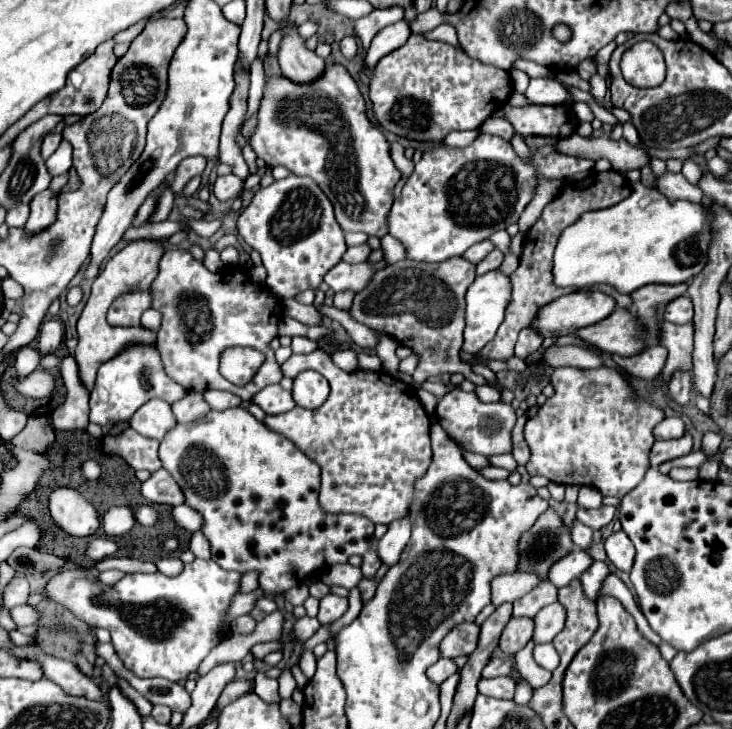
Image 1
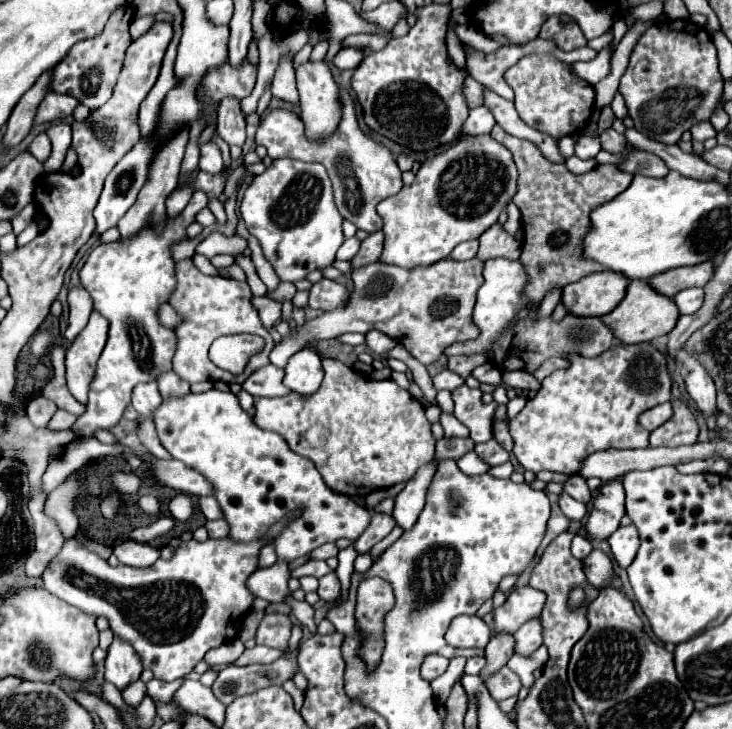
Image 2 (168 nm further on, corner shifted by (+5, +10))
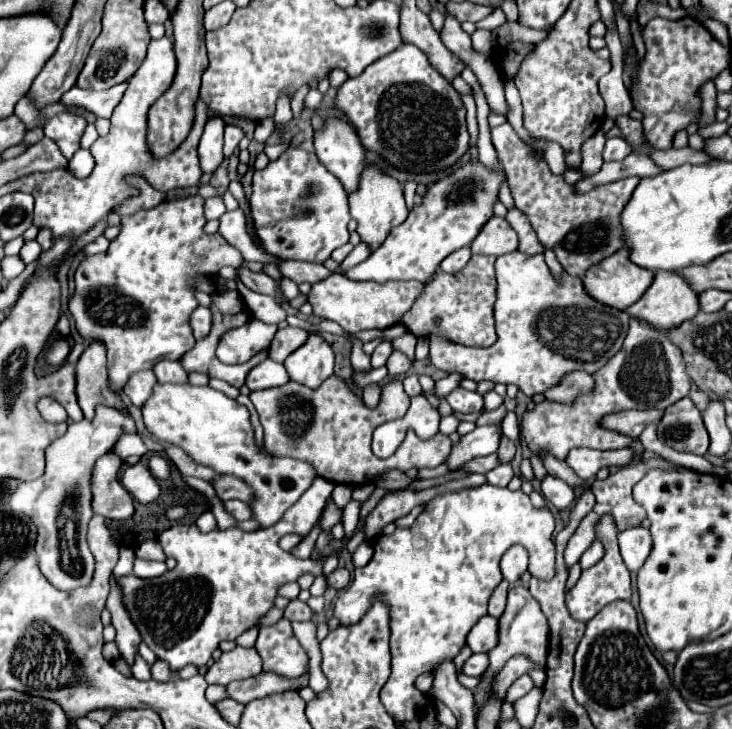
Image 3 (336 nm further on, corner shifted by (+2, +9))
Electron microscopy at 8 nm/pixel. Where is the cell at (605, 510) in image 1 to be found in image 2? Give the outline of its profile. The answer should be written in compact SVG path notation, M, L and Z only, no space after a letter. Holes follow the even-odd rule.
M580 474L570 476L570 480L564 484L564 492L570 494L572 498L576 498L578 502L584 502L584 504L588 504L590 498L592 498L592 494L590 494L590 490L586 486L586 480Z

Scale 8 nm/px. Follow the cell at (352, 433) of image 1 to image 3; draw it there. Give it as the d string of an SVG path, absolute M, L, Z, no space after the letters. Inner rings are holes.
M337 375L329 377L319 389L303 387L301 383L285 383L285 387L271 387L267 391L253 391L249 395L253 401L259 421L265 431L265 451L275 457L291 457L309 463L319 477L331 483L345 483L351 487L373 481L377 475L389 469L409 471L411 467L437 467L451 453L451 439L437 433L429 441L421 441L415 431L407 431L405 441L399 449L387 457L379 459L371 451L373 431L393 419L401 419L409 407L409 395L403 391L399 379L383 387L381 403L375 409L365 407L365 403L345 385Z

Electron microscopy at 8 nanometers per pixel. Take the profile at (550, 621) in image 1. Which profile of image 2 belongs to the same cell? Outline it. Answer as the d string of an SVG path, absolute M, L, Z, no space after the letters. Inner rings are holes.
M532 618L528 620L524 626L520 626L520 630L516 630L514 638L516 638L516 652L518 654L532 654L538 646L542 646L542 626L540 626L540 618Z

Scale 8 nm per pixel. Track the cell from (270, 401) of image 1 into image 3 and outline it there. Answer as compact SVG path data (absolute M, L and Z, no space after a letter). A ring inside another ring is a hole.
M265 359L249 371L245 385L251 391L259 391L259 389L269 389L269 387L281 387L287 381L289 381L289 375L287 375L283 363L275 363L271 359Z

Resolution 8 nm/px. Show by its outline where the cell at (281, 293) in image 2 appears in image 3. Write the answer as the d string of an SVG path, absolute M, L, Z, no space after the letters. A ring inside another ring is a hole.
M241 265L239 267L239 279L243 281L245 287L249 287L251 291L255 293L265 293L265 295L271 295L277 299L277 303L281 303L281 289L279 289L279 283L273 281L269 275L265 273L255 273L251 271L247 265Z

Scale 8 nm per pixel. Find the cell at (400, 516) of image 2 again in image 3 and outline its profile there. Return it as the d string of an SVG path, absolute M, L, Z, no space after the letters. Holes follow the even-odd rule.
M483 425L475 431L461 437L461 443L453 445L453 451L449 459L445 461L451 471L459 469L465 461L479 457L479 455L491 455L499 447L499 439L503 437L501 425Z

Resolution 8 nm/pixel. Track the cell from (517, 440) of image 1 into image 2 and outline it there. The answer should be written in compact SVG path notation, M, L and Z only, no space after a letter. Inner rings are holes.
M500 404L494 416L494 440L506 450L512 452L512 436L510 436L510 428L508 428L508 416L506 416L506 406Z

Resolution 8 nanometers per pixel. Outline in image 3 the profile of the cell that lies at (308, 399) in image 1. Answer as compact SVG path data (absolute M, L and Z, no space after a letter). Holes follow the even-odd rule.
M309 333L307 343L285 359L285 369L289 377L305 387L317 389L325 379L333 375L335 355L333 349L323 341L321 335Z

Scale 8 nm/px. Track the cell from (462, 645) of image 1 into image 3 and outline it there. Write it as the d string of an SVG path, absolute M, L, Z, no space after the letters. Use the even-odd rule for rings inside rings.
M491 615L479 619L479 623L467 635L467 643L473 649L473 653L487 653L497 645L497 641L499 641L499 619Z

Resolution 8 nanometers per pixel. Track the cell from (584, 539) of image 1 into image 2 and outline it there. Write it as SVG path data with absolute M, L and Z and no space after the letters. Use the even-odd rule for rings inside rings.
M566 492L560 496L560 508L568 520L582 520L586 516L586 506L574 498L570 498Z

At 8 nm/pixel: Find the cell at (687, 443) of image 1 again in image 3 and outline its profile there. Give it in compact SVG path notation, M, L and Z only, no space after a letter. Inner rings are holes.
M689 397L665 409L665 415L661 417L657 427L657 435L675 451L691 451L695 455L705 455L709 449L707 429L701 411L693 405ZM671 429L677 429L681 433L681 439L671 435Z

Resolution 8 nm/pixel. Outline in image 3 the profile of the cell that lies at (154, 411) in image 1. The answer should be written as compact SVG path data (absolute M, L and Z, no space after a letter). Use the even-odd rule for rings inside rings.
M137 371L135 375L131 375L131 379L123 387L123 391L133 401L133 405L141 407L149 399L155 385L157 385L157 379L155 379L153 371Z

